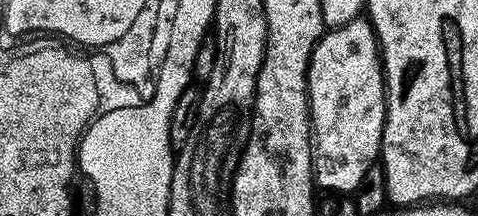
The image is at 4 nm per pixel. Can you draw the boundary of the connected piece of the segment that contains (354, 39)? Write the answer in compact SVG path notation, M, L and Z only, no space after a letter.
M356 18L343 24L339 28L324 31L319 44L313 50L309 70L307 71L307 99L311 109L311 131L313 133L313 159L315 161L315 183L320 189L328 193L341 192L344 194L354 193L357 186L361 186L361 178L365 178L369 166L373 166L383 151L383 127L387 117L387 86L383 82L383 58L379 54L379 39L375 36L375 28L370 19Z

